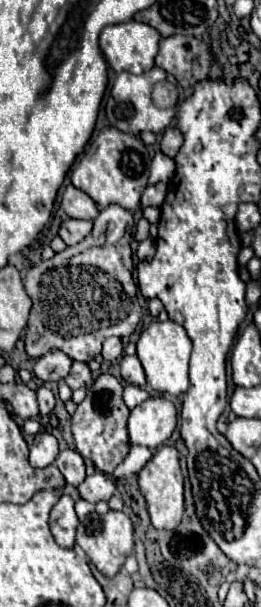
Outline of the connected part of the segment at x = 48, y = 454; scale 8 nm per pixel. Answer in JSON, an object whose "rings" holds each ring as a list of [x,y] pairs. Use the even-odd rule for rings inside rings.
{"rings":[[[37,433],[33,439],[33,445],[31,445],[29,463],[31,463],[31,467],[43,469],[55,461],[57,453],[59,453],[57,439],[51,433]]]}

